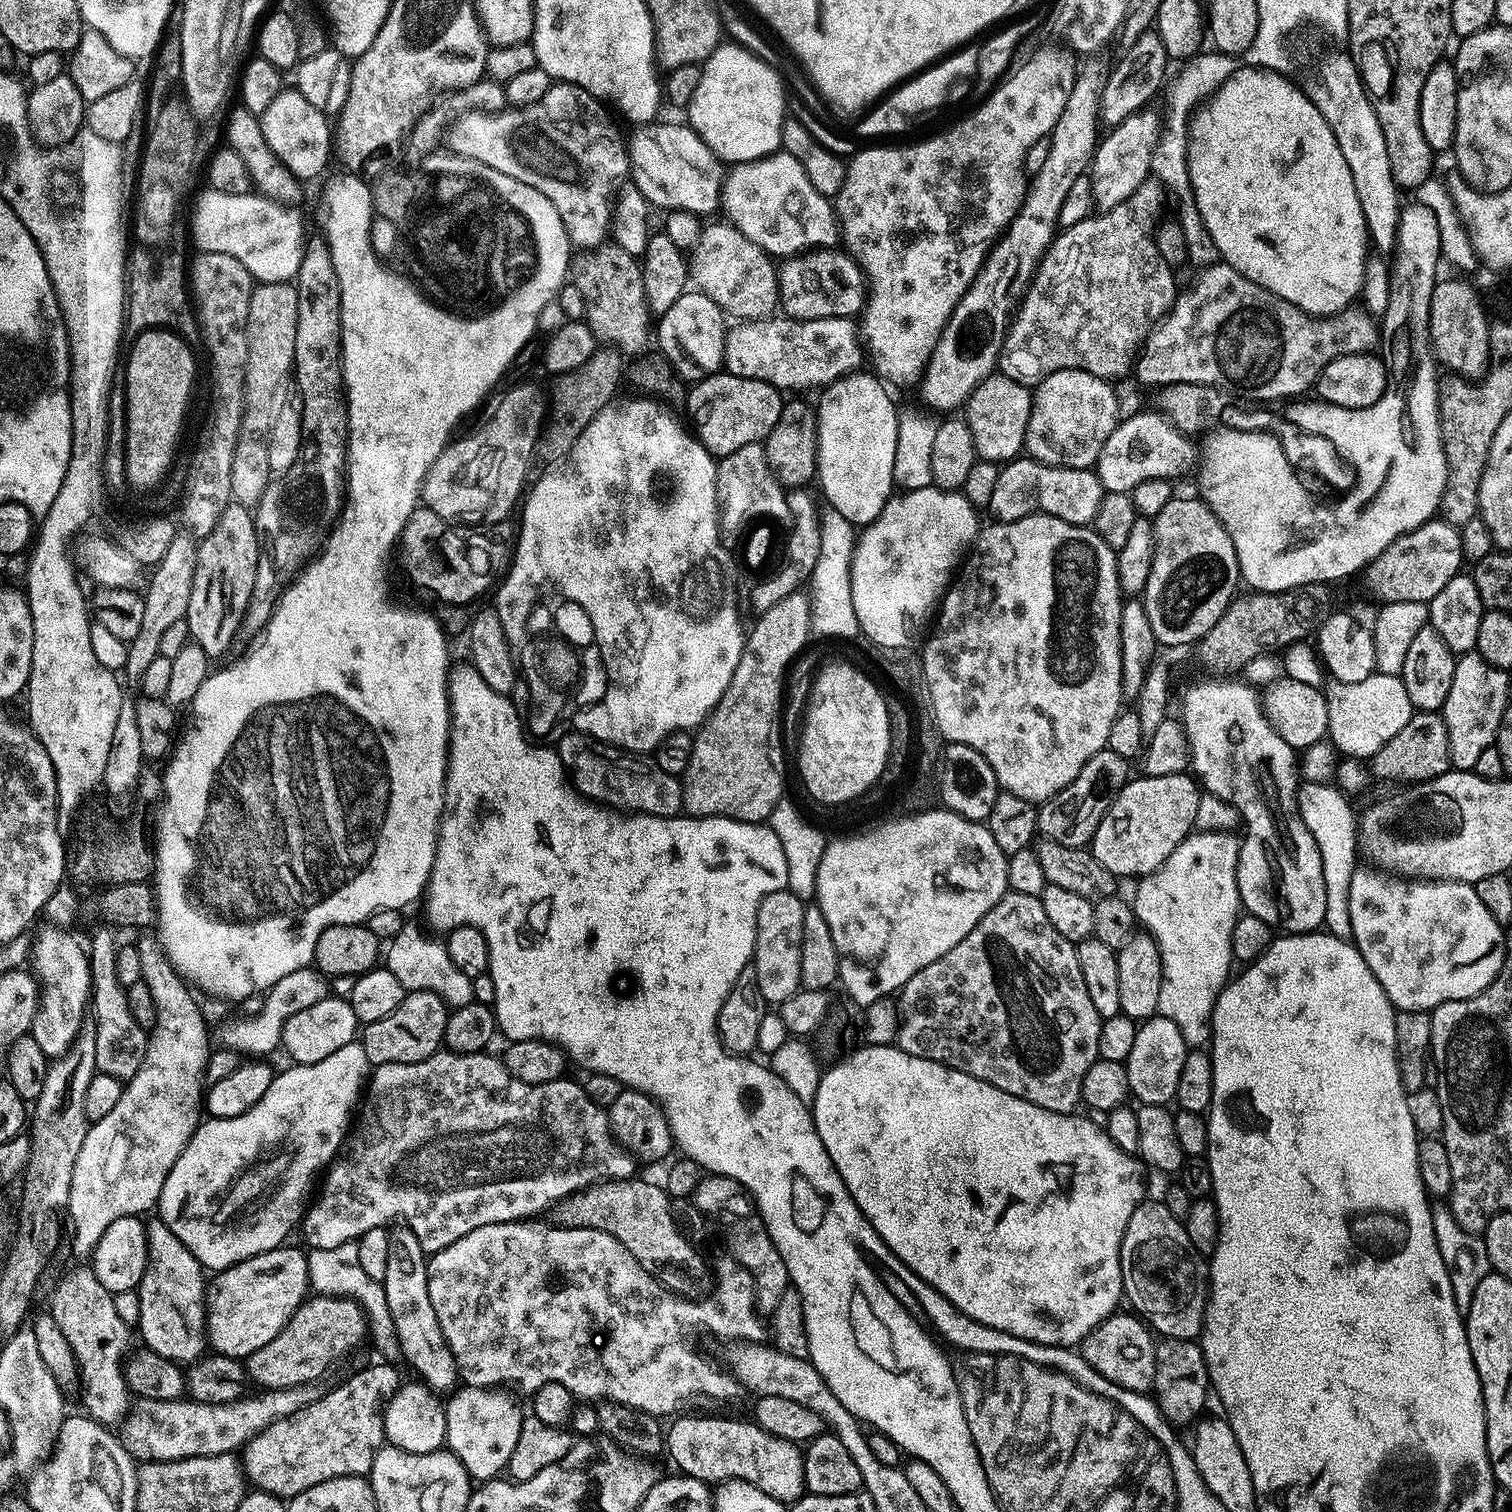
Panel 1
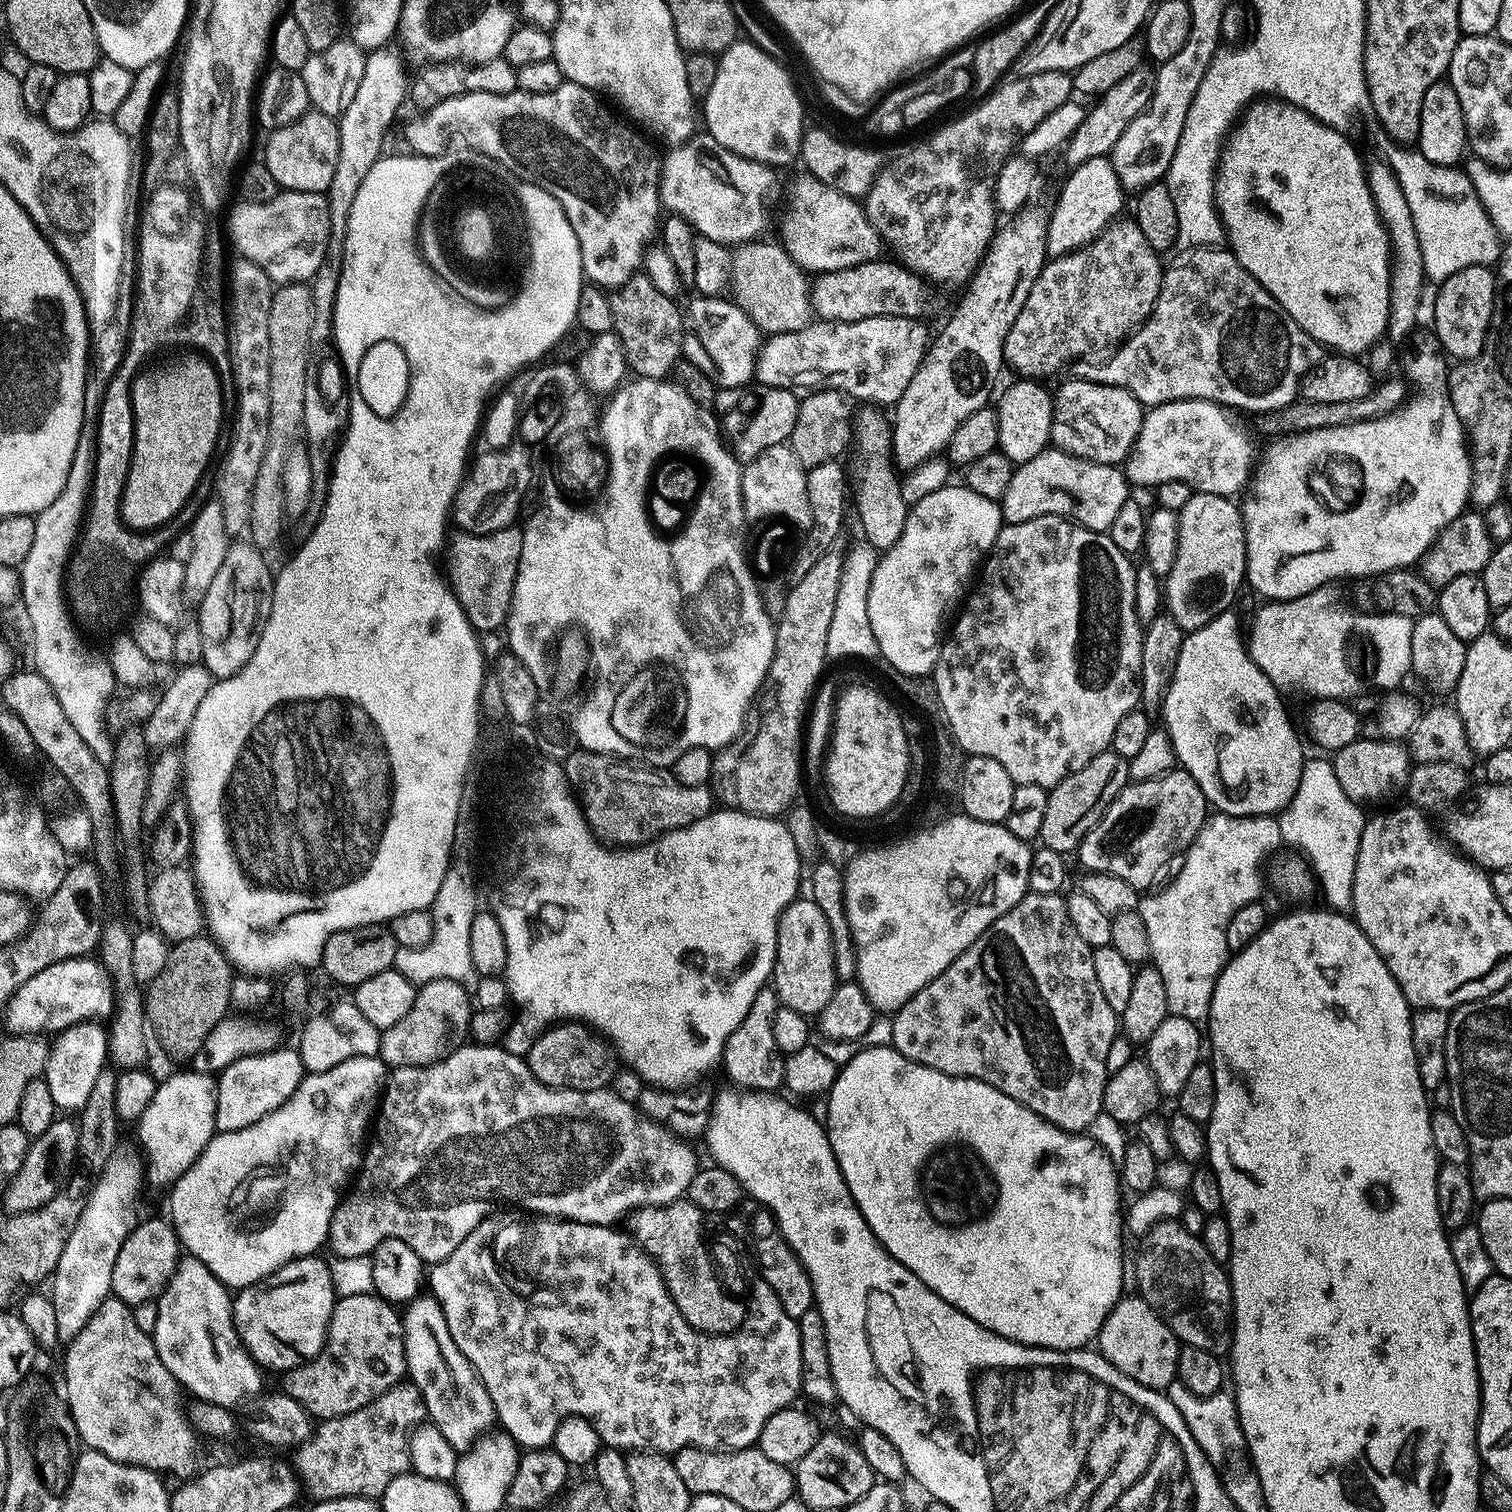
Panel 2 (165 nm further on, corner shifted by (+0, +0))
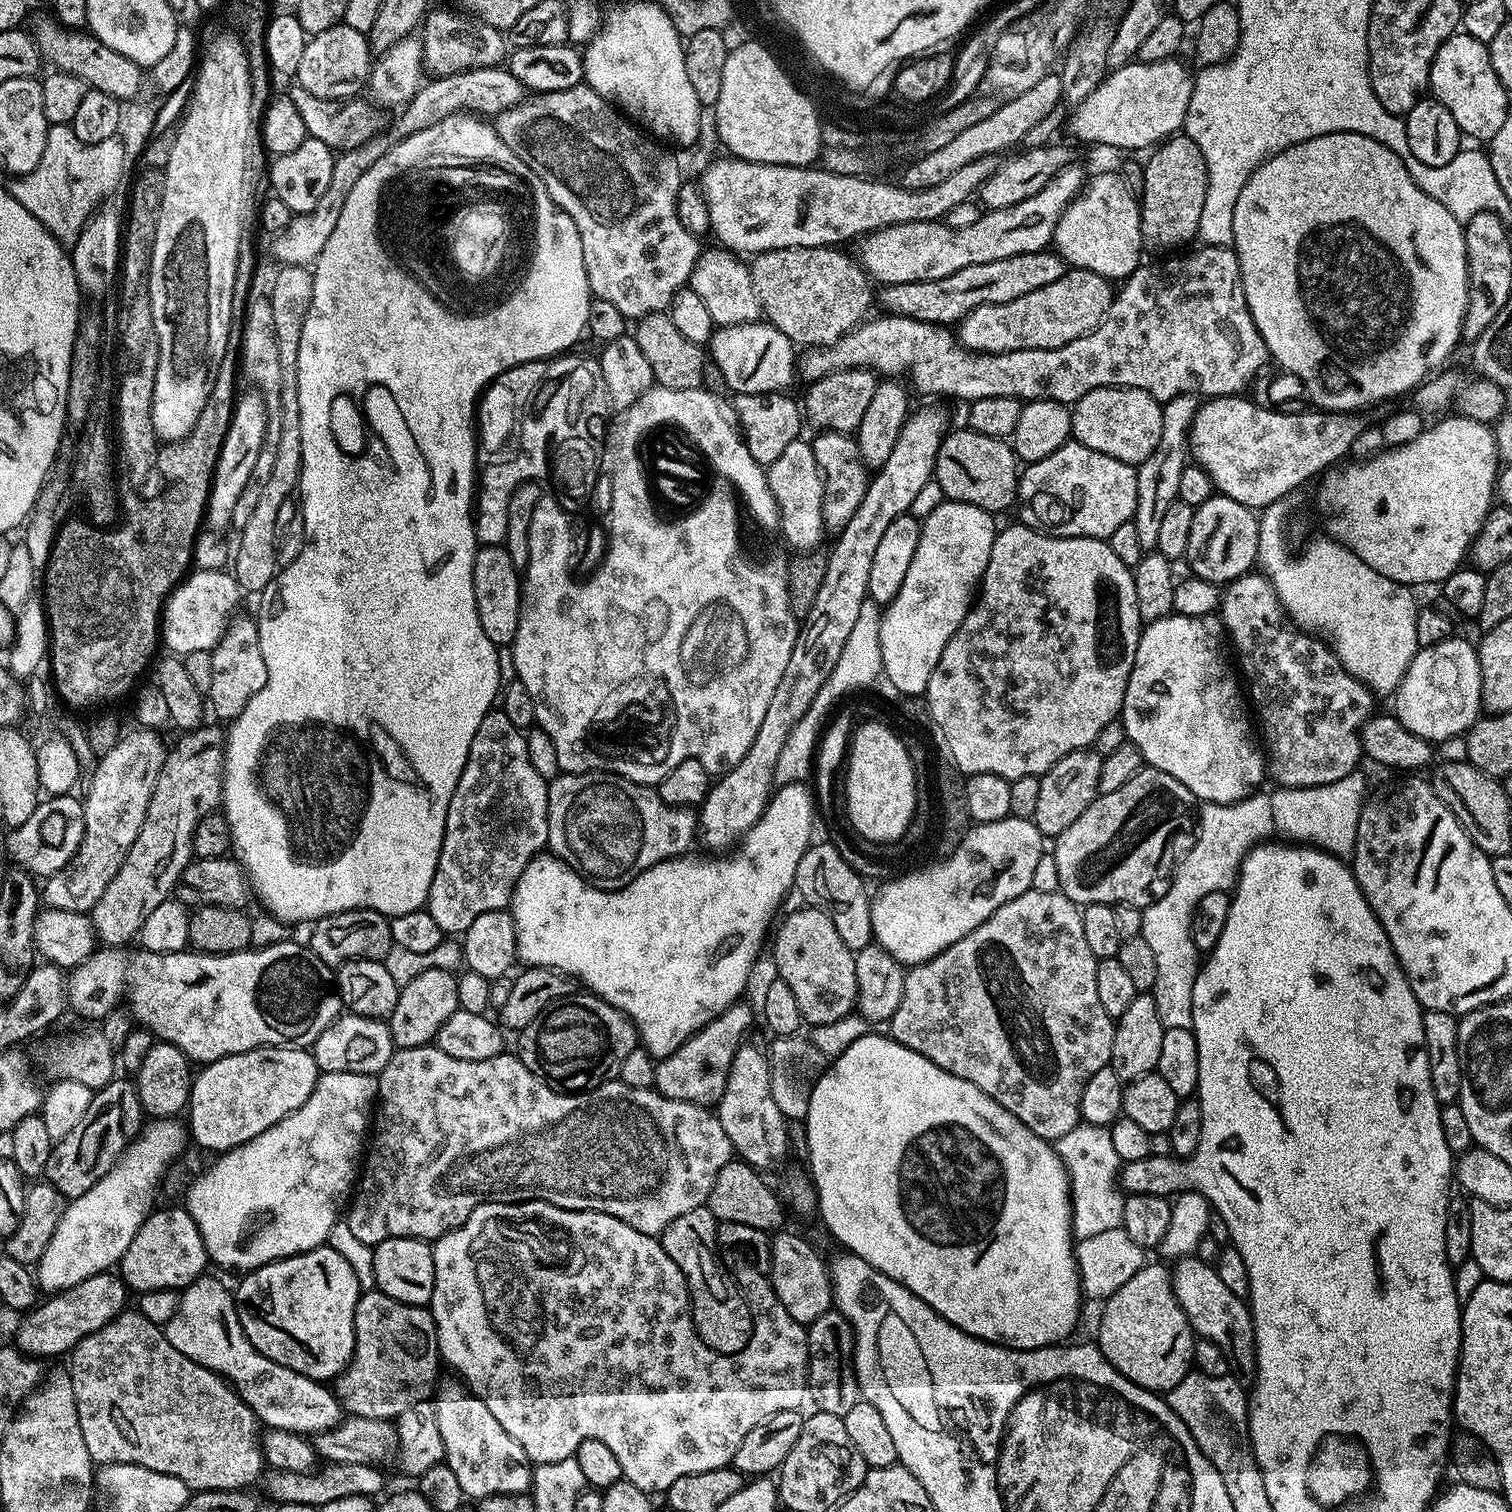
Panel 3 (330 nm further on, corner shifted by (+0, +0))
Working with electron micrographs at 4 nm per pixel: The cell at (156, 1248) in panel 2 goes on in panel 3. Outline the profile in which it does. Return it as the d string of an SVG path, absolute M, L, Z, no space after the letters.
M160 1206L144 1219L142 1226L138 1226L134 1238L130 1238L130 1246L126 1246L124 1257L118 1265L118 1275L136 1294L167 1288L182 1290L197 1277L205 1275L207 1268L204 1267L209 1267L209 1264L200 1231L187 1207Z

